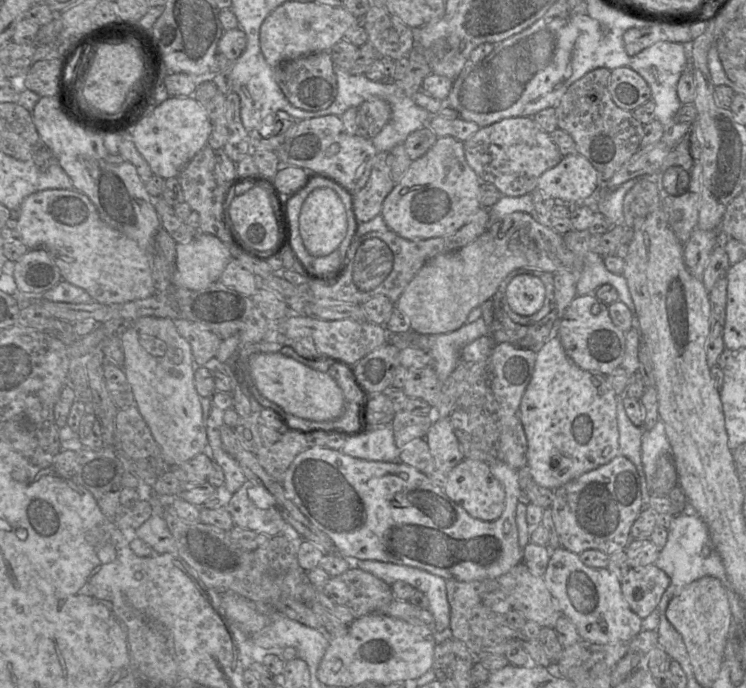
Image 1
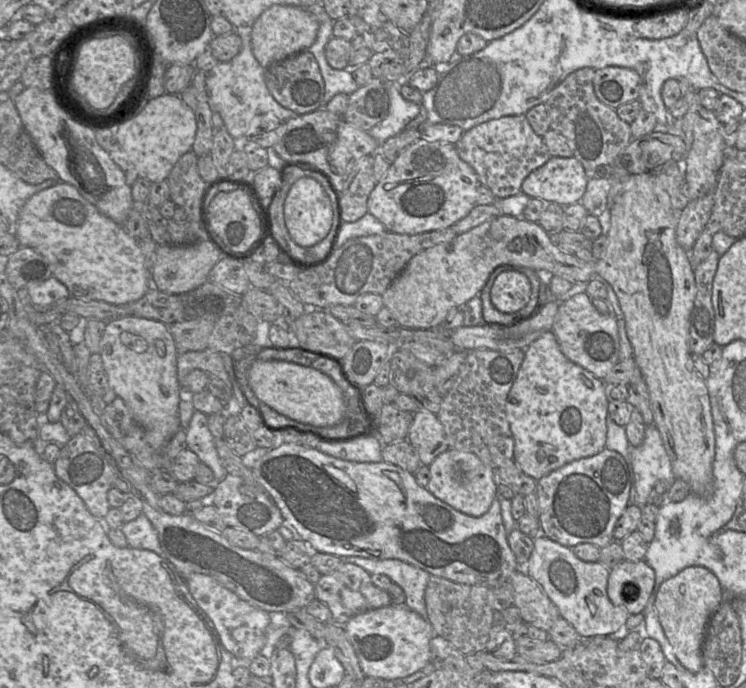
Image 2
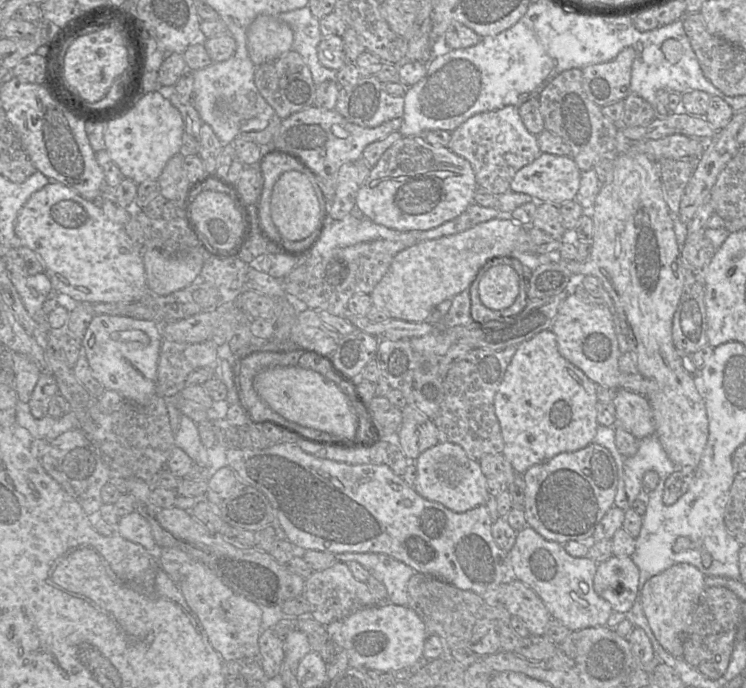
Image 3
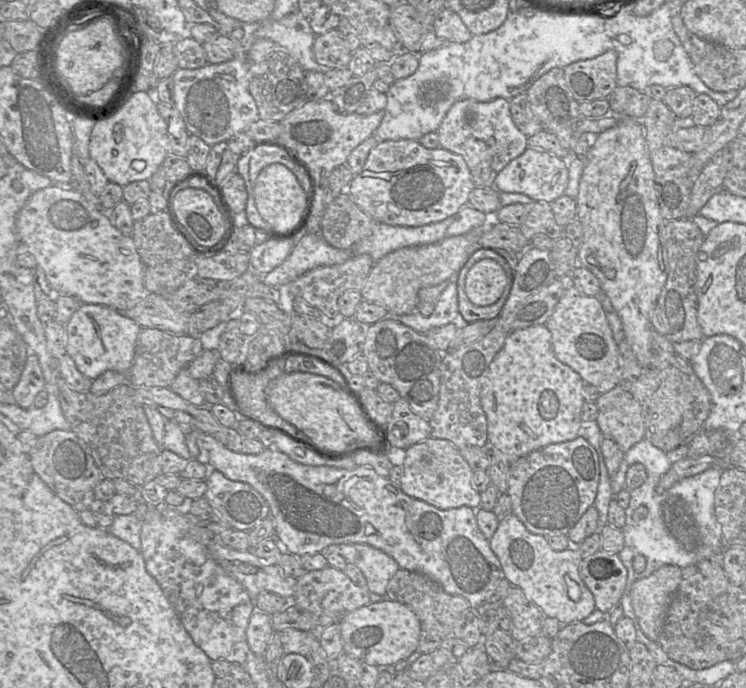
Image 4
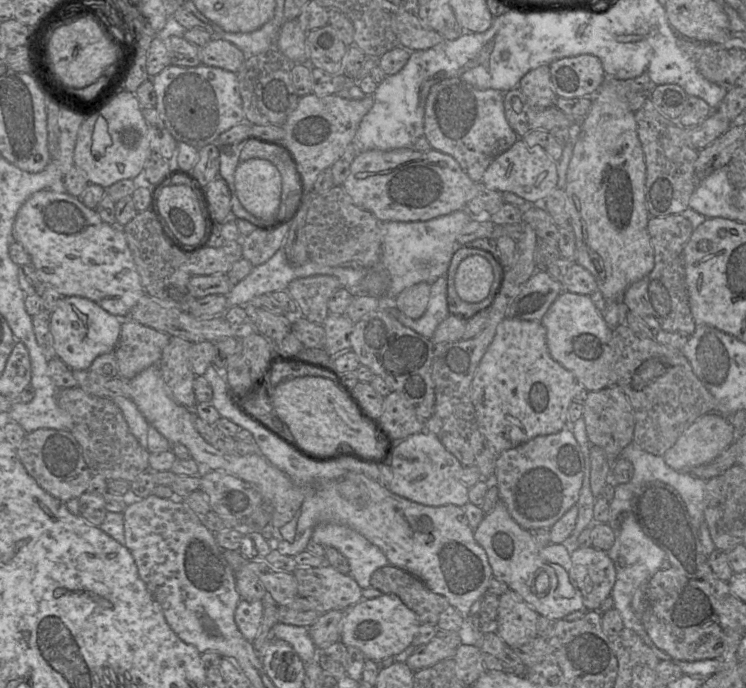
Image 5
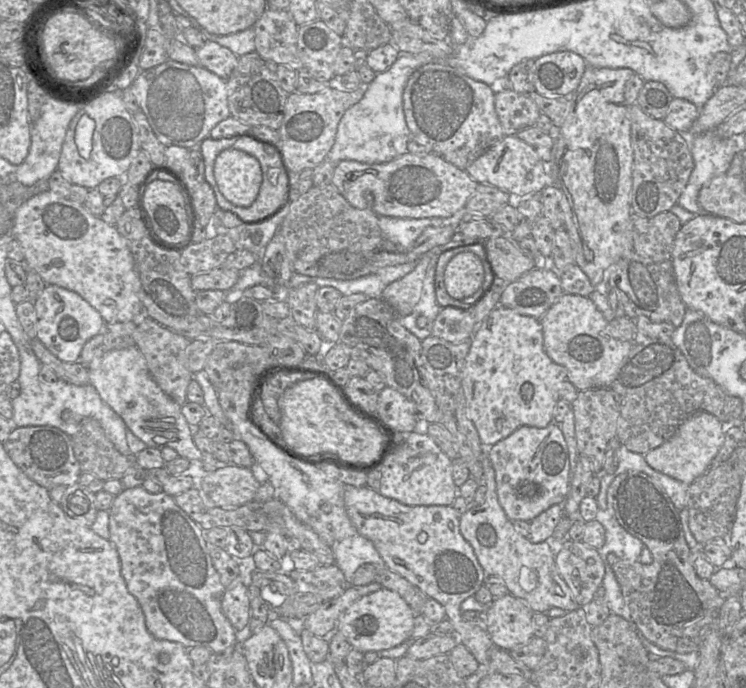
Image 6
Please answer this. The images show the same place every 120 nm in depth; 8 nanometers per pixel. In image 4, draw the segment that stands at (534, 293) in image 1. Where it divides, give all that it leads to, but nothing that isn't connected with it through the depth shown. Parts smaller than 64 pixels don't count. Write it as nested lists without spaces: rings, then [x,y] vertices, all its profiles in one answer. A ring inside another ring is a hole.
[[[492,259],[476,262],[465,277],[465,293],[477,306],[489,306],[502,296],[508,283],[503,267]]]

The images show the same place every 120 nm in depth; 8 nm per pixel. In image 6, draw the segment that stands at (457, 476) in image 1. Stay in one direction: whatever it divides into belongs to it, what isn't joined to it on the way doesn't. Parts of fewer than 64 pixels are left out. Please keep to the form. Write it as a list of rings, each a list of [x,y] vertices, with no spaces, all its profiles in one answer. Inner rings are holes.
[[[412,431],[396,437],[389,457],[379,469],[381,480],[378,492],[404,505],[449,506],[458,496],[458,487],[452,478],[452,460],[427,434]]]

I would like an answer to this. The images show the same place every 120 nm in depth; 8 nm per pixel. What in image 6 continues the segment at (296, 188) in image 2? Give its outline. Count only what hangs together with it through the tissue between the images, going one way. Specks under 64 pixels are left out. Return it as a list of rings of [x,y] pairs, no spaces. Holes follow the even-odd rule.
[[[234,148],[223,150],[215,159],[213,175],[219,191],[233,205],[249,207],[256,200],[262,182],[256,157]]]

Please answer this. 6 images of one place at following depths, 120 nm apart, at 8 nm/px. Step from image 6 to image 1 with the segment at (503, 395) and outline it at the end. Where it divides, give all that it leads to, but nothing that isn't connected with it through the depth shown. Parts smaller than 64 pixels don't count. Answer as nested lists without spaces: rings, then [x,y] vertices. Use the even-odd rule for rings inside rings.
[[[557,336],[536,352],[534,371],[522,396],[519,411],[527,440],[527,467],[534,481],[545,488],[555,490],[620,455],[614,390],[607,382],[606,375],[578,367],[567,356]]]

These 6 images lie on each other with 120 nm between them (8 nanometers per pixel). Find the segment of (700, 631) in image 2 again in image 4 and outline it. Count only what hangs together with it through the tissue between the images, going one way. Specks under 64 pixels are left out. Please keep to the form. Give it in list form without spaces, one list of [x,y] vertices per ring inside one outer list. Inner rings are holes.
[[[665,565],[645,578],[634,582],[632,606],[642,631],[658,642],[668,605],[682,579],[682,569]]]

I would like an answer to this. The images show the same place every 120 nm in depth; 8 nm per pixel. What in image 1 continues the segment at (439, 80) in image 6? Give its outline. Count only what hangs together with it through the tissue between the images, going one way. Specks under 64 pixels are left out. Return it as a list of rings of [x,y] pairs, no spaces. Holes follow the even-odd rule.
[[[532,117],[506,118],[481,127],[463,144],[466,161],[480,180],[495,185],[502,195],[512,197],[532,193],[537,189],[539,177],[563,158],[550,135]]]

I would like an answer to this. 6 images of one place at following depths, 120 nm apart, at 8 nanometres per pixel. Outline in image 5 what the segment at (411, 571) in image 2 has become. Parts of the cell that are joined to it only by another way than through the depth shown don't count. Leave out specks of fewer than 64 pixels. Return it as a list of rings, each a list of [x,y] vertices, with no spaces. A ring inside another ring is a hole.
[[[327,522],[318,524],[311,540],[339,551],[348,561],[352,577],[362,589],[370,588],[373,572],[390,565],[382,550],[350,527]]]

